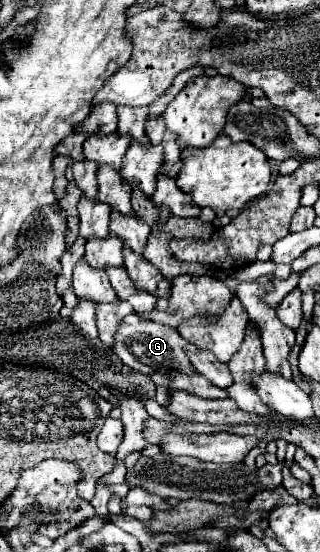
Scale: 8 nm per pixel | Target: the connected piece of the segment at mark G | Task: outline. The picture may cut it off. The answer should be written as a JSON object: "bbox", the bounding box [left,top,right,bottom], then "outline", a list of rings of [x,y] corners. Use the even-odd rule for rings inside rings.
{"bbox":[112,314,198,374],"outline":[[[130,314],[126,318],[122,318],[122,322],[118,324],[118,330],[114,334],[114,346],[112,346],[114,354],[128,364],[134,370],[140,370],[144,374],[168,374],[172,370],[180,370],[180,372],[194,372],[190,360],[188,360],[188,352],[196,352],[198,348],[190,342],[186,342],[176,328],[172,326],[164,326],[164,324],[156,324],[152,320],[140,318],[136,314]]]}

